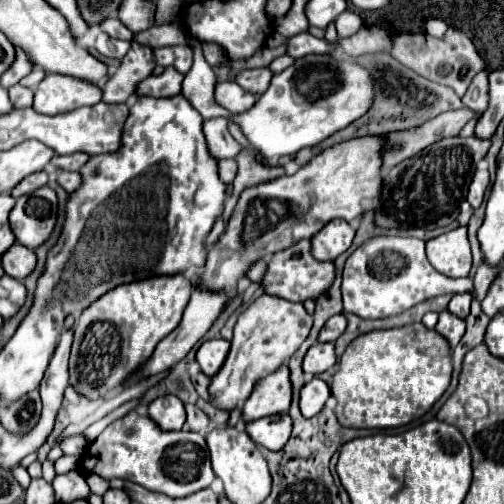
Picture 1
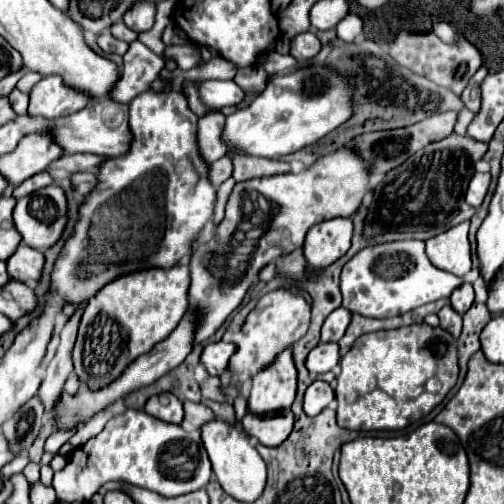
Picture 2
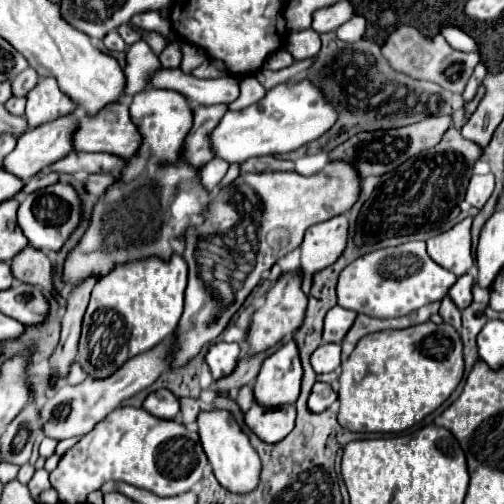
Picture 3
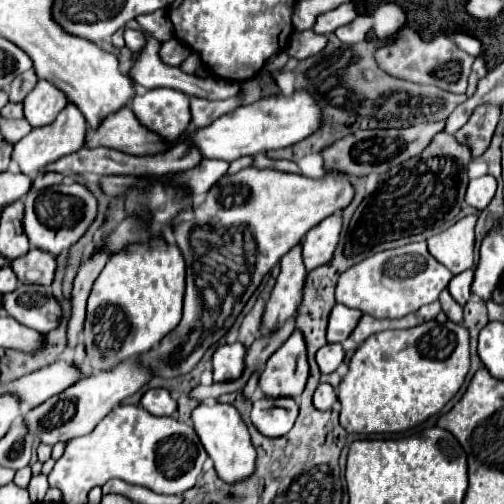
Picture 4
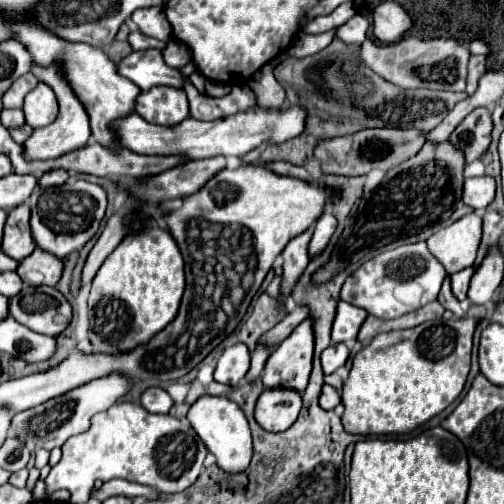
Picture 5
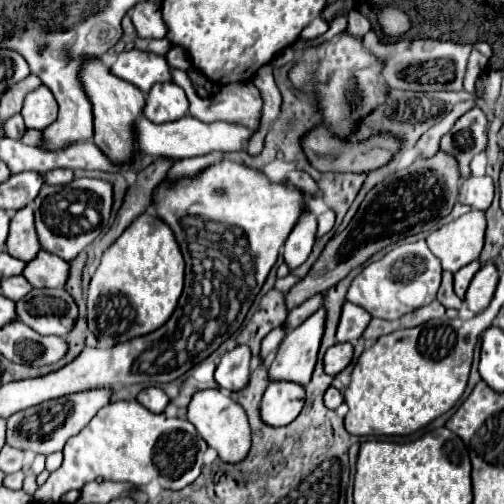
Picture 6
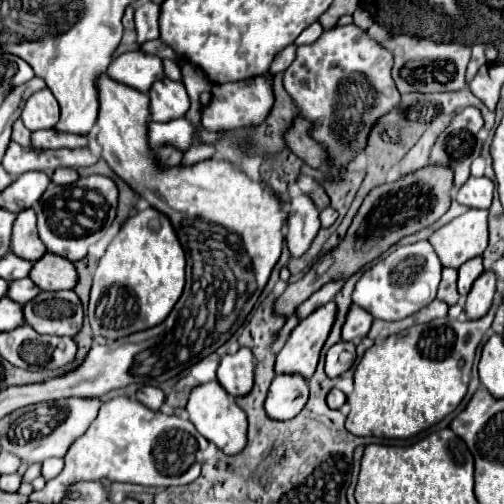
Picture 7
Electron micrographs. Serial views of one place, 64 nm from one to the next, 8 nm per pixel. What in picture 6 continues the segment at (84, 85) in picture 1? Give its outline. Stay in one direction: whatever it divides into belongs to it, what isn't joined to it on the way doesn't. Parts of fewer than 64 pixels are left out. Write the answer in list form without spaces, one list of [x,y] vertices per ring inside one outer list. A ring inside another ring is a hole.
[[[38,86],[24,98],[22,116],[28,128],[44,130],[58,116],[58,104],[46,86]]]

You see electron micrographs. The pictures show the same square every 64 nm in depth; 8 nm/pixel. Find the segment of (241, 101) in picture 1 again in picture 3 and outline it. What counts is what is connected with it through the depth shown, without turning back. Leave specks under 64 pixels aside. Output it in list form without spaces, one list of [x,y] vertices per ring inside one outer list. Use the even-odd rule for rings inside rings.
[[[158,70],[152,80],[152,88],[168,88],[184,94],[192,104],[212,106],[212,104],[230,104],[240,96],[238,80],[234,76],[228,78],[212,78],[200,80],[180,70]]]

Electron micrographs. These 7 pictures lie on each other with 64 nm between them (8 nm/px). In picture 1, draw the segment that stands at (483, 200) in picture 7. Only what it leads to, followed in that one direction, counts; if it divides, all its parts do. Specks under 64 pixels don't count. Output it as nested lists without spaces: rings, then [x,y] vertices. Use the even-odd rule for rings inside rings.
[[[478,170],[472,178],[472,184],[470,184],[470,190],[468,190],[468,202],[472,208],[478,208],[484,200],[484,192],[488,188],[488,182],[490,182],[490,176],[488,176],[488,170]]]

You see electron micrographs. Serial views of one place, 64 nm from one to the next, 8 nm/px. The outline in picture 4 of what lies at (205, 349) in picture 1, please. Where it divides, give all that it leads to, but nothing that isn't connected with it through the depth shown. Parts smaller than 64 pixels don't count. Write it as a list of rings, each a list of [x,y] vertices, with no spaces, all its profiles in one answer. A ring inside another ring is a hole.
[[[240,342],[218,346],[212,354],[214,382],[236,380],[244,370],[244,356],[246,356],[246,348]]]

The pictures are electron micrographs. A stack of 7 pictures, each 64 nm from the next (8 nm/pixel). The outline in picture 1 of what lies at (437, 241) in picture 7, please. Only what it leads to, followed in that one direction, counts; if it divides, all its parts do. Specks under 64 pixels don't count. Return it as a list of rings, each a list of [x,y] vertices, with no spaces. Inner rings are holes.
[[[460,226],[442,236],[426,242],[426,254],[430,264],[448,278],[464,278],[472,266],[470,242],[466,238],[466,228]]]

